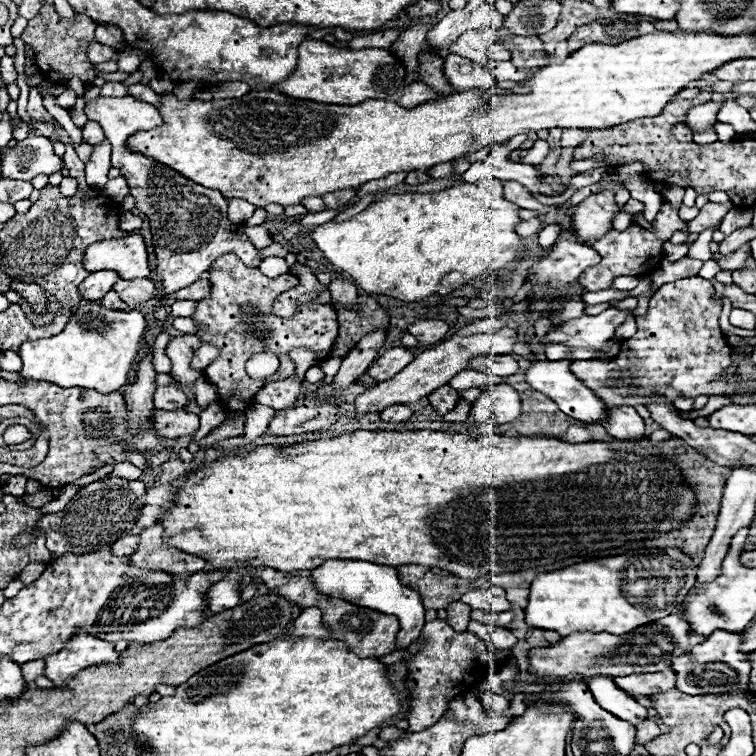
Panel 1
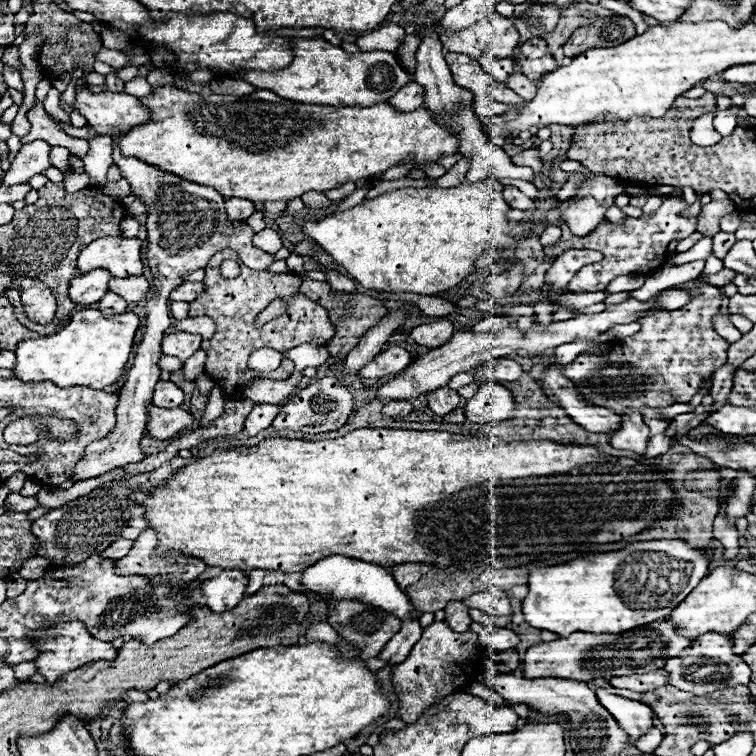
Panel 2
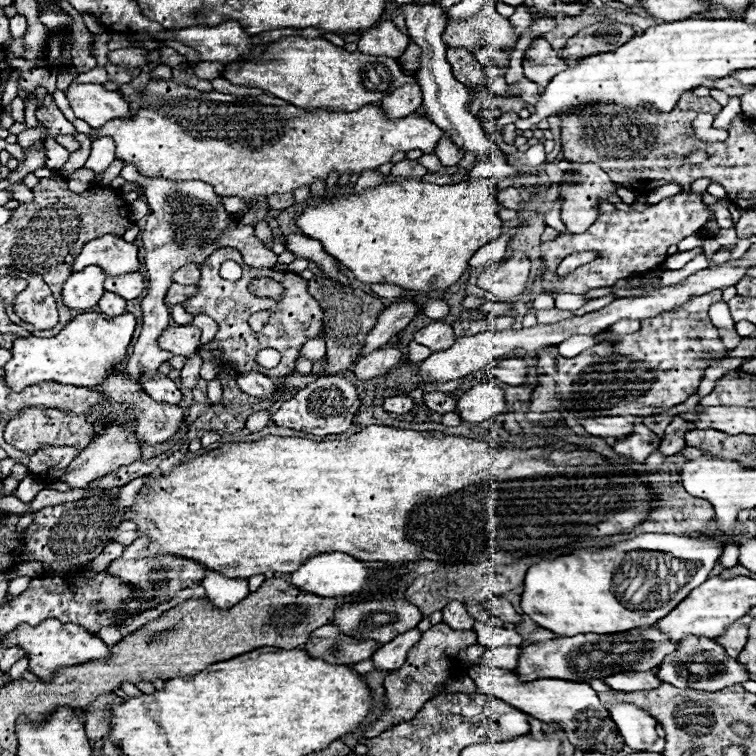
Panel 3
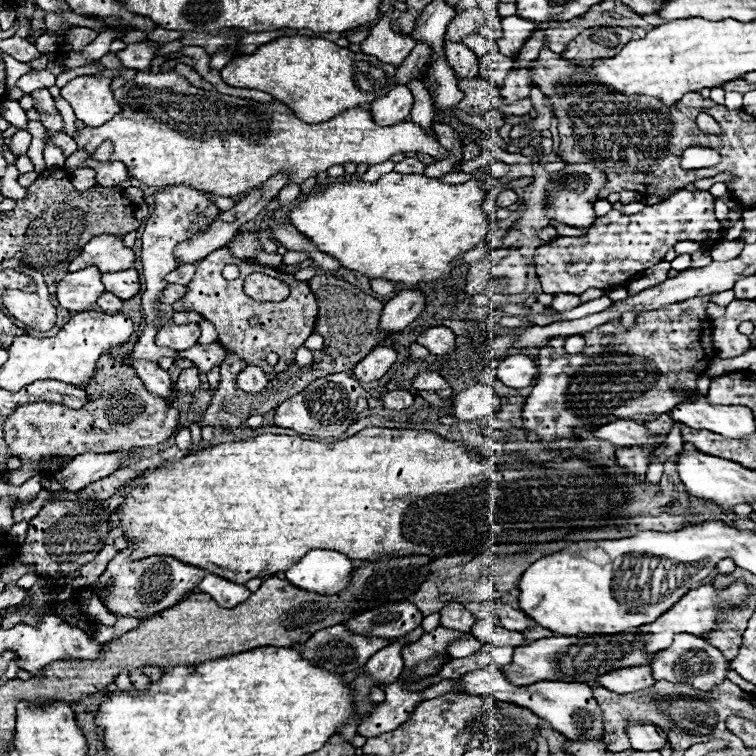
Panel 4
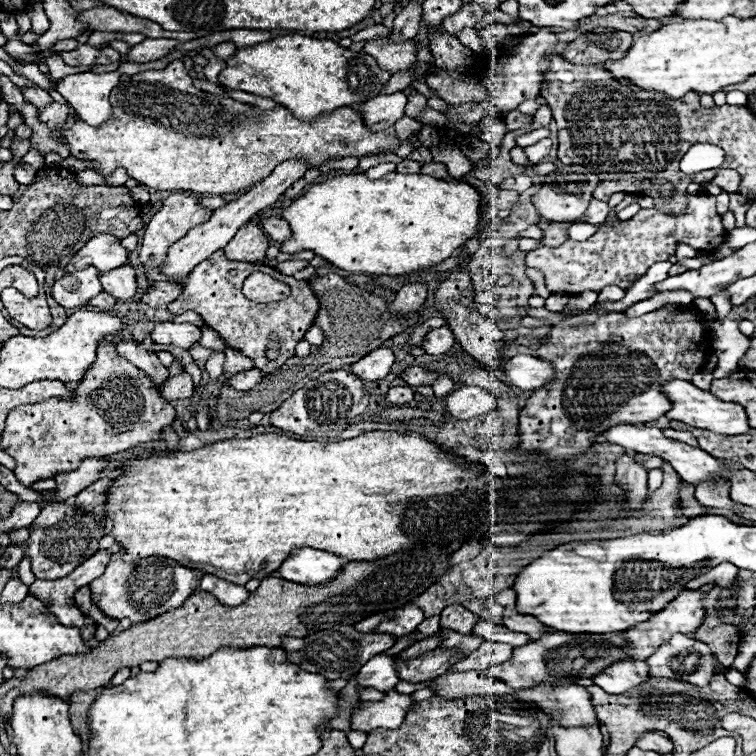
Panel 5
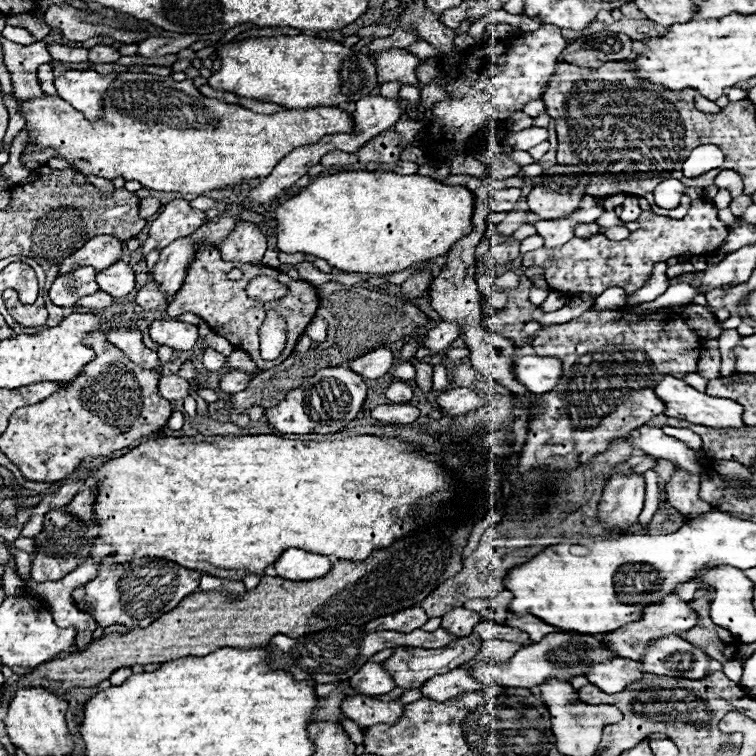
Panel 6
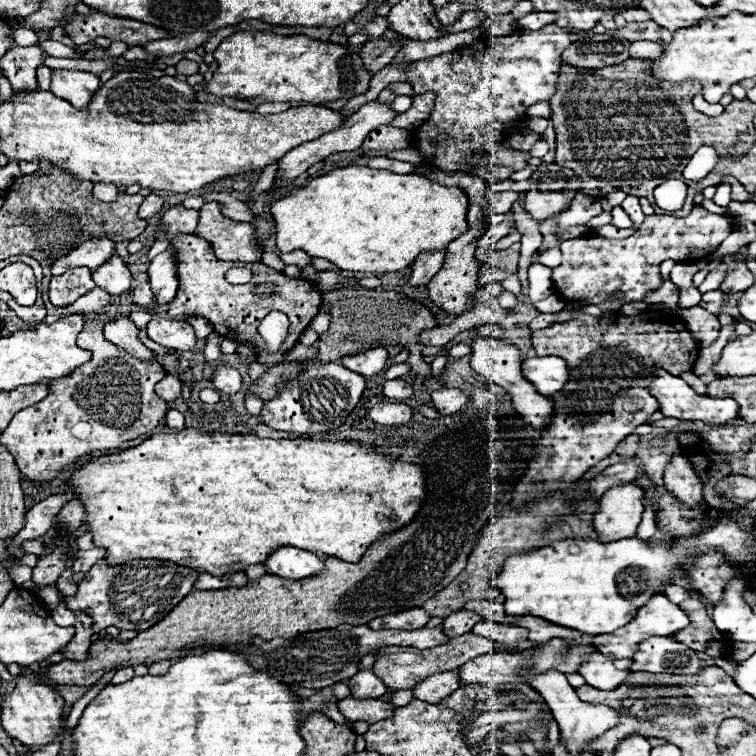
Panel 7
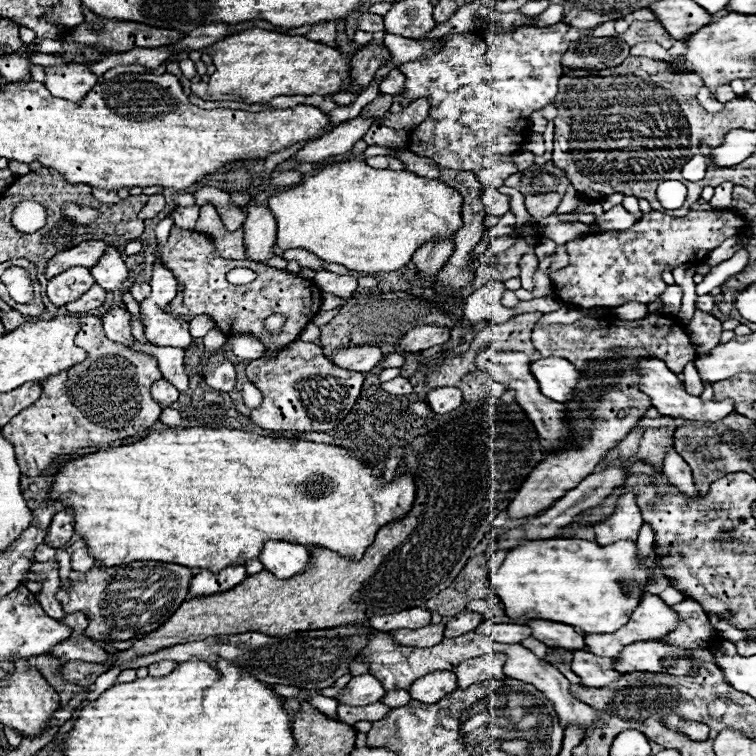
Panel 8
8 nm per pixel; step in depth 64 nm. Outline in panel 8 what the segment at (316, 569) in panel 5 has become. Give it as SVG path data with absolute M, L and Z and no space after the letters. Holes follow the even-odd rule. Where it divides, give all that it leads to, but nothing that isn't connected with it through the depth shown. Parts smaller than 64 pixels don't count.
M268 542L260 554L260 562L278 578L292 578L310 568L308 548L292 542Z

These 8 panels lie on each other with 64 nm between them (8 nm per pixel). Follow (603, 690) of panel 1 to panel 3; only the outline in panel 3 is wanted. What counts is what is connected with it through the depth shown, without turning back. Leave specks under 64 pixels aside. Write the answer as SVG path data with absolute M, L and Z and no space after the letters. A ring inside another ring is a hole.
M624 702L610 704L608 708L626 746L632 750L646 750L656 740L656 720L646 710Z

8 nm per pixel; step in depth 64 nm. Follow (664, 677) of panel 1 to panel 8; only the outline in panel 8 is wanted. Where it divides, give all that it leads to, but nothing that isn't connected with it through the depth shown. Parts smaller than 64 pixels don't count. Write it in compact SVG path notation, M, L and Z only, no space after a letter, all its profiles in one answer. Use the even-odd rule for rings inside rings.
M578 650L574 654L572 670L582 678L582 686L588 686L588 688L604 688L612 680L618 680L622 676L620 672L614 670L614 662L616 660L598 658L592 652Z

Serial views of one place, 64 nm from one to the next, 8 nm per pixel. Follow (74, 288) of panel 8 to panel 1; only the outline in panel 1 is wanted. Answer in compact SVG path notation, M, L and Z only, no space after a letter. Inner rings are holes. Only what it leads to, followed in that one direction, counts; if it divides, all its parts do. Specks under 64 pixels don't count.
M100 270L100 272L92 272L82 284L80 284L80 296L84 300L100 300L106 292L112 290L112 284L116 284L116 280L120 280L120 276L112 270Z

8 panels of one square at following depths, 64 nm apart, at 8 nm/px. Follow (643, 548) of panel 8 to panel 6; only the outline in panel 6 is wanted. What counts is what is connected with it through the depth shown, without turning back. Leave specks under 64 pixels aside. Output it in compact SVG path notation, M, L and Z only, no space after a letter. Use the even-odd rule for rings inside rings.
M646 472L646 504L644 510L640 514L640 522L642 524L650 524L652 516L658 510L658 474L656 472Z

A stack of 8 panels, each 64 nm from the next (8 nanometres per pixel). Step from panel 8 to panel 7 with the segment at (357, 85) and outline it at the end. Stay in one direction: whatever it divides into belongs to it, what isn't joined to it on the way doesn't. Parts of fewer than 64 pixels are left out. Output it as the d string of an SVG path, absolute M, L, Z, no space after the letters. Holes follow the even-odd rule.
M376 38L376 40L366 42L362 46L362 52L360 52L364 68L370 70L372 74L376 74L380 68L384 68L384 64L392 62L392 58L400 50L400 46L402 46L402 40L390 42L390 40L384 40L384 38Z

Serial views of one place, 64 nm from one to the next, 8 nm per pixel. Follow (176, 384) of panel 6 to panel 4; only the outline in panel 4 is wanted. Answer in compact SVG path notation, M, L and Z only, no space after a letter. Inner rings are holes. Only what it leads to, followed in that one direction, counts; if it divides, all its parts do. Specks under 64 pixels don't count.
M192 366L192 368L184 368L176 380L178 388L174 386L176 390L176 396L178 394L192 394L198 386L200 386L200 380L198 380L198 368Z

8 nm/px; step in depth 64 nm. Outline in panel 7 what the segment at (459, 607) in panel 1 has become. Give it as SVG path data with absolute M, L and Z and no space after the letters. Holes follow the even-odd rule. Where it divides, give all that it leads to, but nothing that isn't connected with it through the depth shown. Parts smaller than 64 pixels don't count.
M458 610L458 612L452 612L450 616L444 618L444 634L448 638L456 638L456 636L462 636L462 634L468 634L472 632L474 624L482 622L484 618L476 612L470 612L470 610Z

